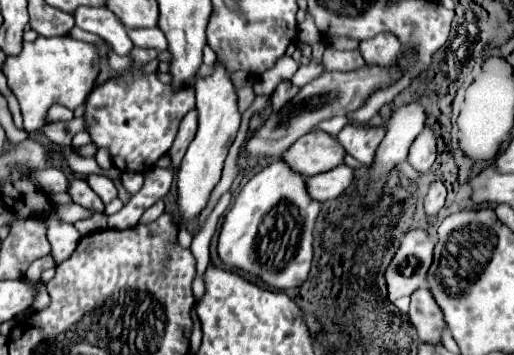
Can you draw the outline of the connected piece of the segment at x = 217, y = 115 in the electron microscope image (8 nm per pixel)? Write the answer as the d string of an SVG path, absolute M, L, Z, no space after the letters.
M222 61L214 63L212 73L208 77L196 79L194 89L196 89L196 109L198 109L198 133L190 143L178 169L178 207L182 219L186 221L196 219L200 211L206 207L214 185L220 181L224 159L242 123L242 113L238 111L238 97L232 83L232 75L228 73Z

